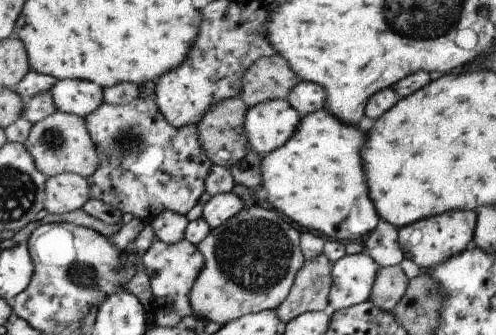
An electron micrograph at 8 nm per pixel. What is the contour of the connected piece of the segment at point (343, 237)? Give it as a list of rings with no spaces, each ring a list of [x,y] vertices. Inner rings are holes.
[[[324,110],[301,116],[289,139],[260,159],[260,188],[265,191],[271,208],[299,229],[317,231],[319,235],[330,237],[331,241],[353,242],[369,234],[377,226],[379,217],[367,197],[364,172],[359,163],[361,143],[363,135],[355,127],[340,123]]]

